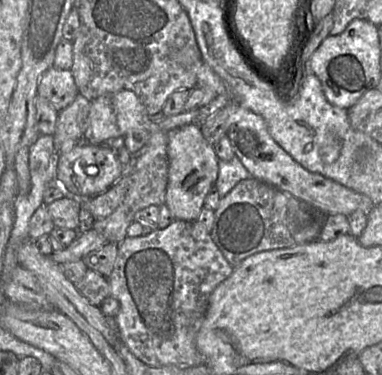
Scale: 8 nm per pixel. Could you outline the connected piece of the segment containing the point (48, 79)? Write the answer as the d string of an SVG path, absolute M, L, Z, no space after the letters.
M51 66L41 74L37 94L46 98L59 112L70 105L79 92L70 69Z

